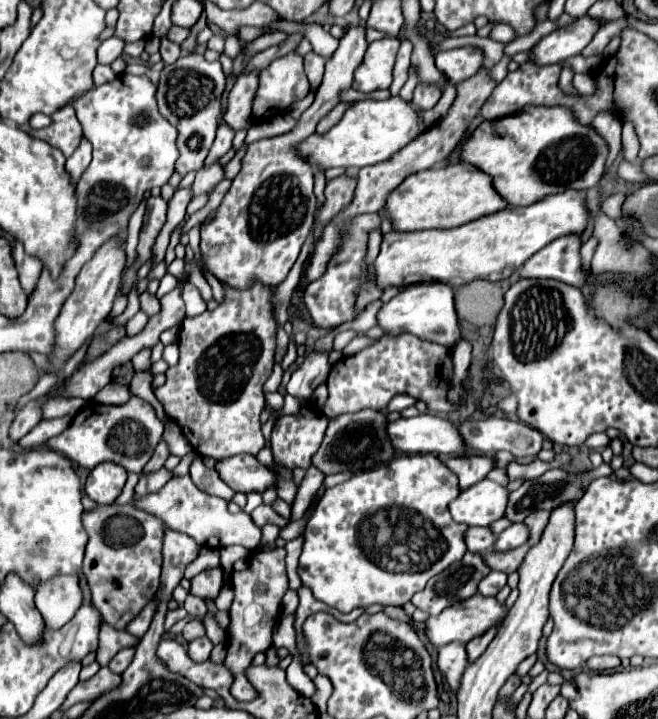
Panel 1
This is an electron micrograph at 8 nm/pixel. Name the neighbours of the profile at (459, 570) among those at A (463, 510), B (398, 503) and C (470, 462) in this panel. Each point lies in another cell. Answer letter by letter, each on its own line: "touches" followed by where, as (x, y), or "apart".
A: apart
B: touches (437, 574)
C: apart

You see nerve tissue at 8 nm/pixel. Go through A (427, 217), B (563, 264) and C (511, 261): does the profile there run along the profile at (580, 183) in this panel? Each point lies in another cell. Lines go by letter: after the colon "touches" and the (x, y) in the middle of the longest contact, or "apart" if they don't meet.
A: touches (491, 181)
B: apart
C: touches (544, 197)

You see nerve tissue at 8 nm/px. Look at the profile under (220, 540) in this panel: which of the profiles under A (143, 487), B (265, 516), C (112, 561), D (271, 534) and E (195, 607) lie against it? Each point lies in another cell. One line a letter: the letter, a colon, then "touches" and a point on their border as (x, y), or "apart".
A: touches (154, 491)
B: touches (253, 522)
C: touches (148, 513)
D: touches (260, 538)
E: apart

